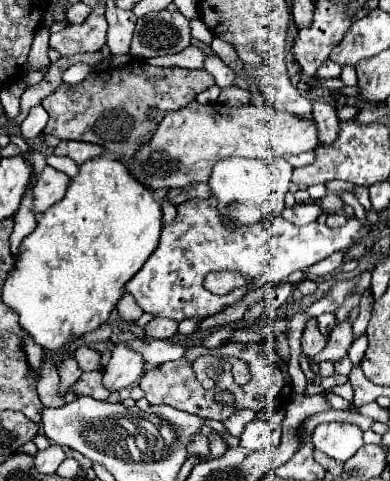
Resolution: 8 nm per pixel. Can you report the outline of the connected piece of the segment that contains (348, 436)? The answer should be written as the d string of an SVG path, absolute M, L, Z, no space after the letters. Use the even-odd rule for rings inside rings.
M330 422L330 424L320 424L314 430L312 444L314 448L322 450L334 460L346 462L364 446L362 440L362 430L356 424L350 422Z

